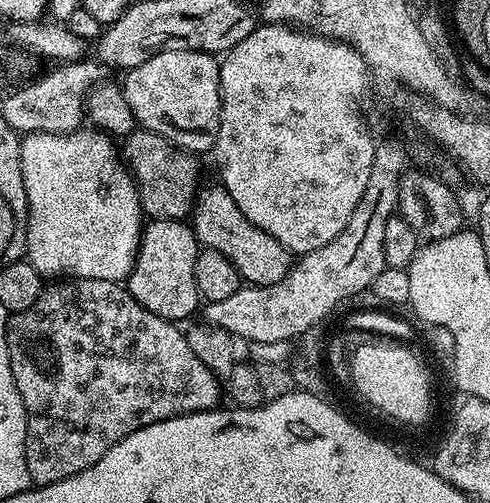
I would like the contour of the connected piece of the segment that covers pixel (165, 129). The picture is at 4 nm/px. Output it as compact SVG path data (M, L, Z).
M163 50L155 54L145 64L135 66L126 71L121 85L123 95L129 108L135 114L136 123L144 130L152 130L163 138L168 138L172 146L181 146L184 150L200 152L210 151L215 145L215 138L219 134L219 113L221 99L219 97L219 68L221 62L214 54L206 54L203 50Z

